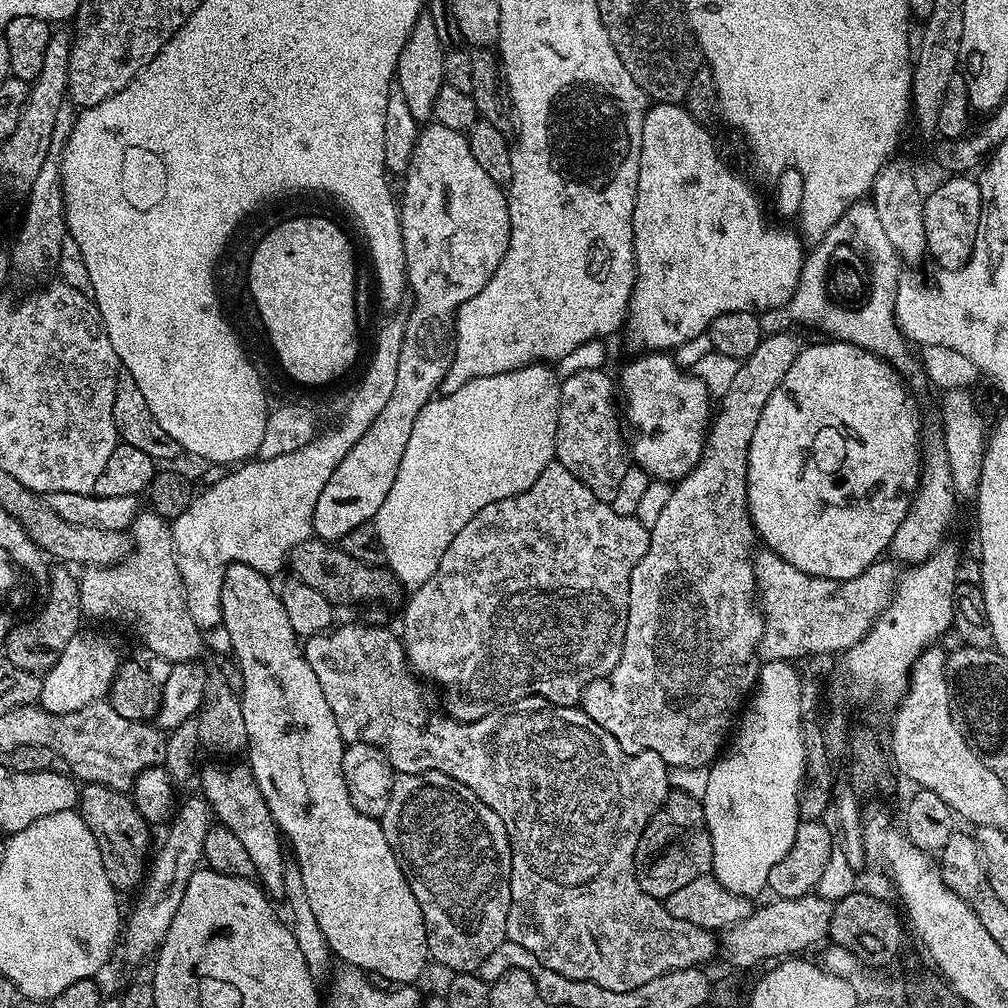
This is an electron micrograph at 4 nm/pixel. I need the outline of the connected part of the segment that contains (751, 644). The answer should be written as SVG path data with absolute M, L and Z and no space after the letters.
M776 332L773 336L771 333L765 335L763 342L758 346L758 350L754 350L754 354L750 354L739 365L734 382L730 385L730 390L727 390L724 396L719 397L718 411L711 421L700 461L696 463L694 470L690 470L690 474L686 474L680 480L675 481L670 498L666 502L666 507L662 509L662 514L658 514L658 522L650 525L646 554L642 554L638 566L634 566L634 570L630 574L628 617L624 627L624 645L622 646L622 654L618 658L618 666L614 666L614 670L607 678L590 682L582 695L582 707L585 714L594 718L594 722L598 722L598 726L602 726L602 730L609 732L618 742L618 746L622 746L622 750L633 754L657 752L664 759L665 764L673 769L700 767L703 769L705 766L711 765L716 757L721 755L726 744L726 737L741 715L742 701L756 686L758 671L756 659L766 625L764 623L764 613L760 611L758 603L756 575L752 569L754 549L757 547L758 537L748 509L750 438L754 438L754 430L758 427L758 418L762 418L762 406L766 406L770 394L774 394L774 390L780 385L782 378L786 378L786 370L790 370L790 366L794 362L794 358L800 353L801 347L802 341L796 336L791 336L788 332Z

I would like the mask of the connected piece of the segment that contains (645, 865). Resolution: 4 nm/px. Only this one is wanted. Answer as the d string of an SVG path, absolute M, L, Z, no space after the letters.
M669 791L664 804L654 814L654 818L646 826L642 838L638 842L636 851L636 881L638 886L646 894L650 894L654 899L667 901L674 890L681 886L686 886L686 882L694 882L694 878L706 876L712 870L712 843L710 842L710 830L706 826L706 814L704 805L699 799L696 800L688 792Z

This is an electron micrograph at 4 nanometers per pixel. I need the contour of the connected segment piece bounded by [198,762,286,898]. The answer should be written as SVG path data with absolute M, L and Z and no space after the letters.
M216 763L220 764L208 764L204 769L202 769L203 767L199 769L199 791L208 799L213 817L219 823L224 824L226 830L230 830L230 834L234 834L234 838L238 838L238 842L242 842L242 845L248 848L254 876L260 887L268 893L269 897L283 897L285 875L282 871L286 861L286 850L282 845L280 829L276 827L274 818L270 814L270 806L266 806L266 798L262 798L258 786L254 782L254 774L248 768L247 763Z

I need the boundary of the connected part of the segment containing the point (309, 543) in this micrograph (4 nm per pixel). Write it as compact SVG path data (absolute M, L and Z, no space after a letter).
M309 538L298 542L298 546L290 550L286 564L289 569L292 567L291 575L295 579L306 582L306 586L314 586L314 590L333 605L401 603L400 579L388 567L358 562L358 558L350 558L343 548L327 540Z

